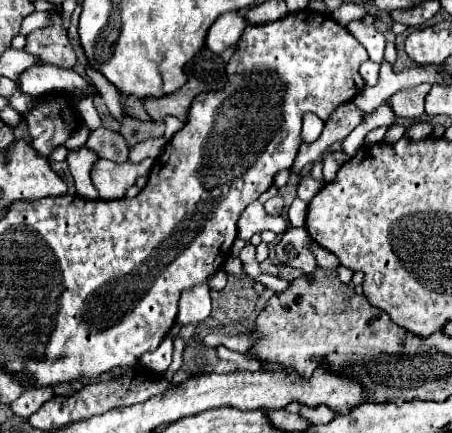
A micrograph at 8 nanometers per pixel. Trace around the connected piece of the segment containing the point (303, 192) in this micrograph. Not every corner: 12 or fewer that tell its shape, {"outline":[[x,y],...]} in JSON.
{"outline":[[310,174],[300,176],[298,198],[310,202],[322,188]]}

